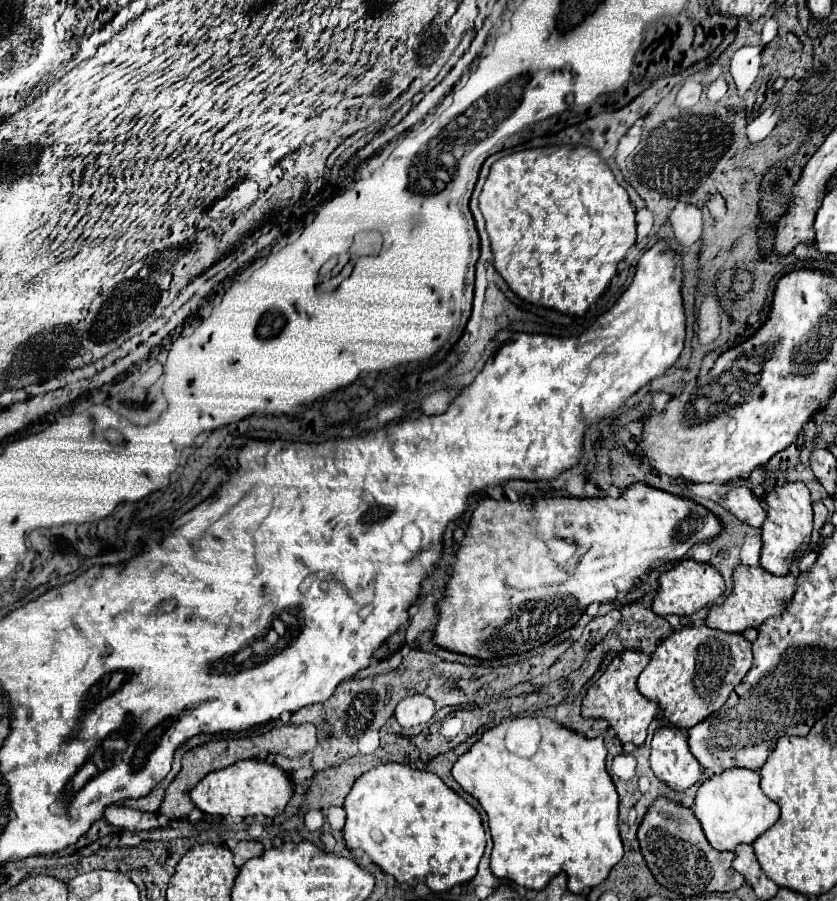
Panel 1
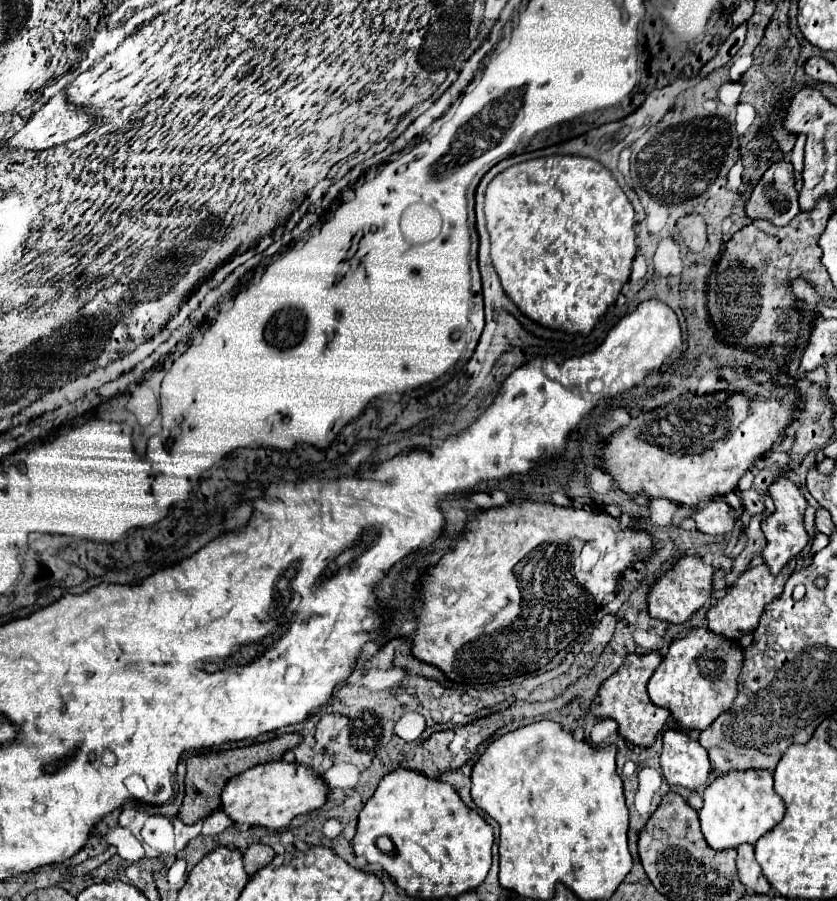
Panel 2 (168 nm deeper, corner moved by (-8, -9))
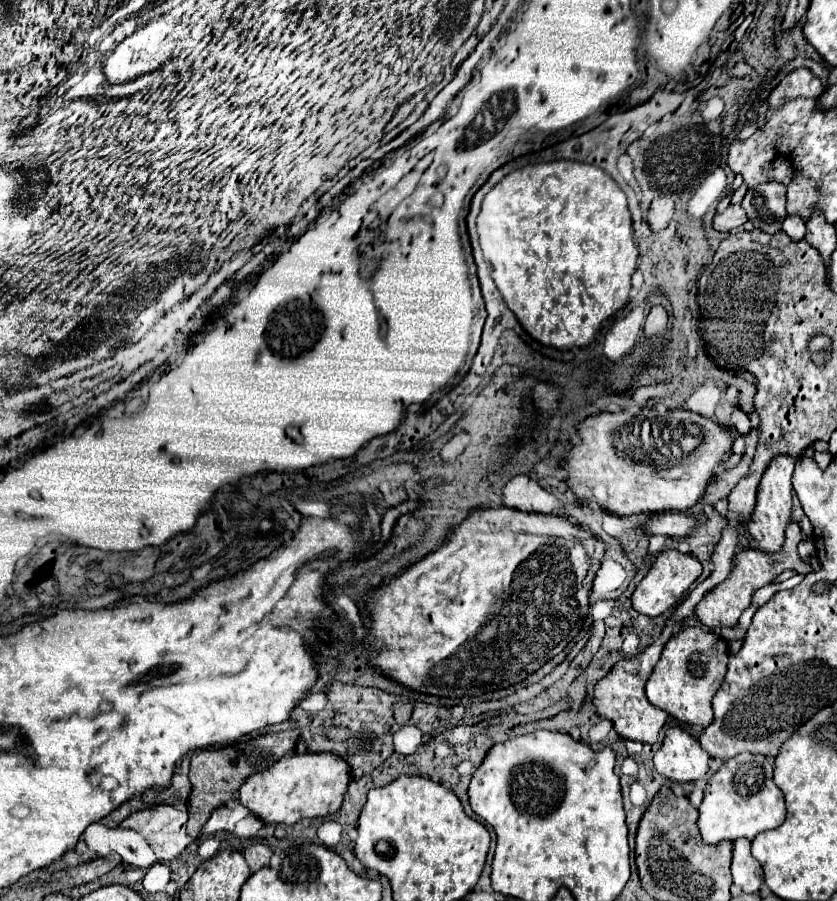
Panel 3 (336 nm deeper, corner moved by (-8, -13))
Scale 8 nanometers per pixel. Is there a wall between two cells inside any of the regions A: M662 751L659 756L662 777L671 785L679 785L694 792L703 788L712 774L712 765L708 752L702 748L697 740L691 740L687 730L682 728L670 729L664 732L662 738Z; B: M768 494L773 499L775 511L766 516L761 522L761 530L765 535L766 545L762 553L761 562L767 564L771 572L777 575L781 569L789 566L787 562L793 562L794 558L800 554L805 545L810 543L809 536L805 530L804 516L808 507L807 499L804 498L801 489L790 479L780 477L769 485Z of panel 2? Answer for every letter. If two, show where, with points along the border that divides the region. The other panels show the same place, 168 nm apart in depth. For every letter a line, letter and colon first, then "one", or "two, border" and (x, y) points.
A: one
B: one

